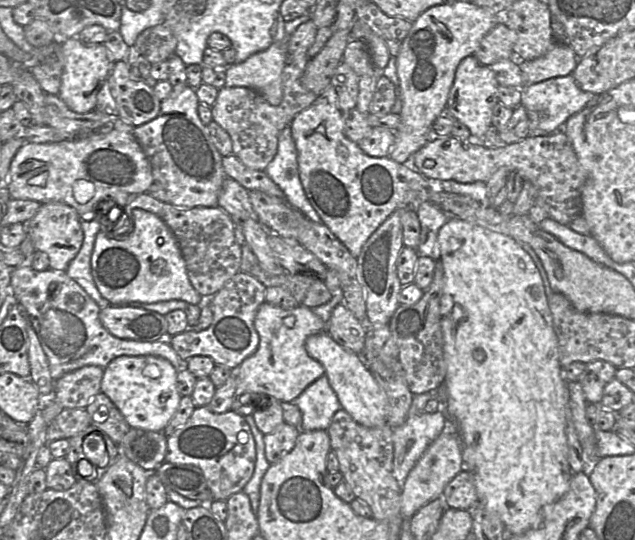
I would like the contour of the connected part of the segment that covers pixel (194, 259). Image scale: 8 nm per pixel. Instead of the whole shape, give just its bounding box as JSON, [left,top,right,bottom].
[123,193,241,298]

